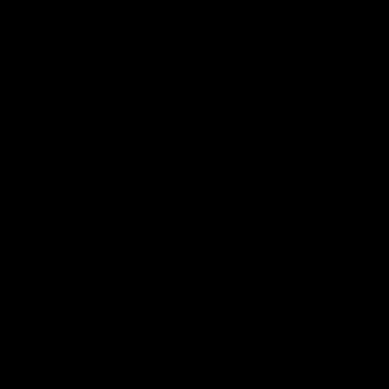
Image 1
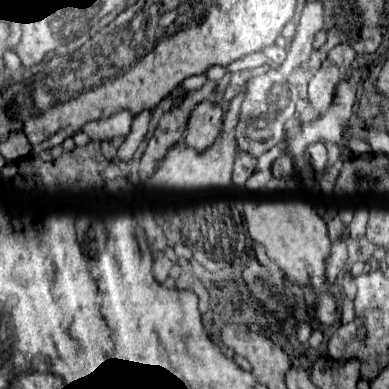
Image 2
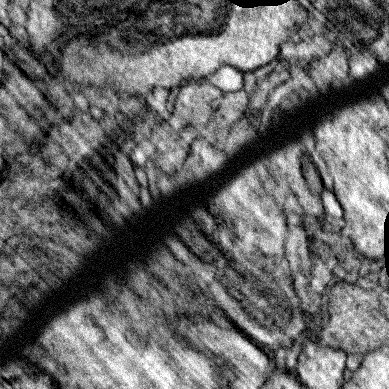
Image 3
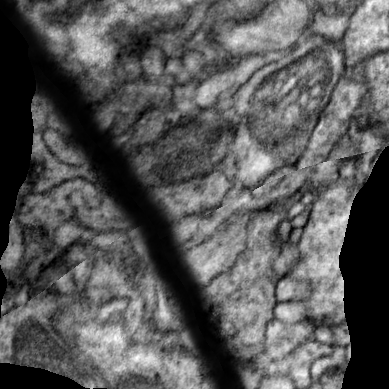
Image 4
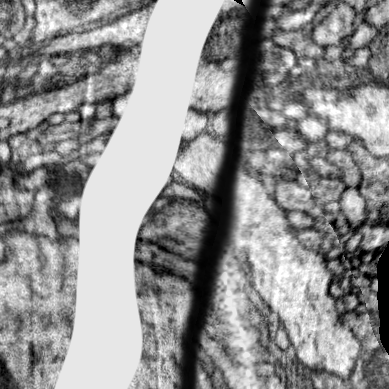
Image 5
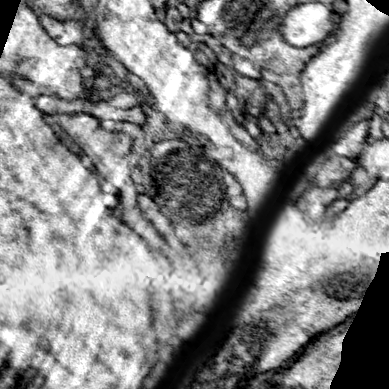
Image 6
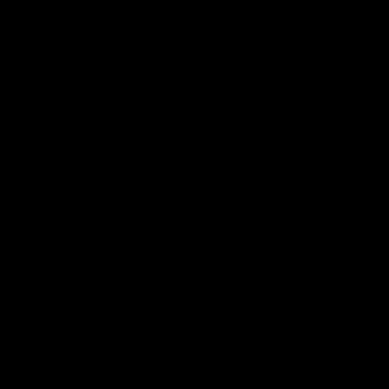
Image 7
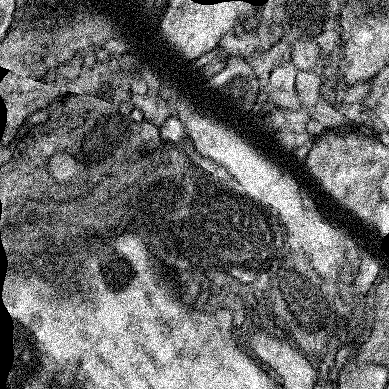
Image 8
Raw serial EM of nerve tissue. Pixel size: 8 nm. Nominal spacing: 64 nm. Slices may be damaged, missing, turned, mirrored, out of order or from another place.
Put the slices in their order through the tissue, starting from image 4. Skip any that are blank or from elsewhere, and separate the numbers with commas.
4, 3, 8, 2, 5, 6

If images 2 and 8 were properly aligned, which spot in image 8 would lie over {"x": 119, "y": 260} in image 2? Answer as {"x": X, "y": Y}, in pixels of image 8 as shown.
{"x": 145, "y": 288}

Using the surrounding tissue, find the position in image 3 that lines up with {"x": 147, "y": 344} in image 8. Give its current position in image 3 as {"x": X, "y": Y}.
{"x": 96, "y": 320}

